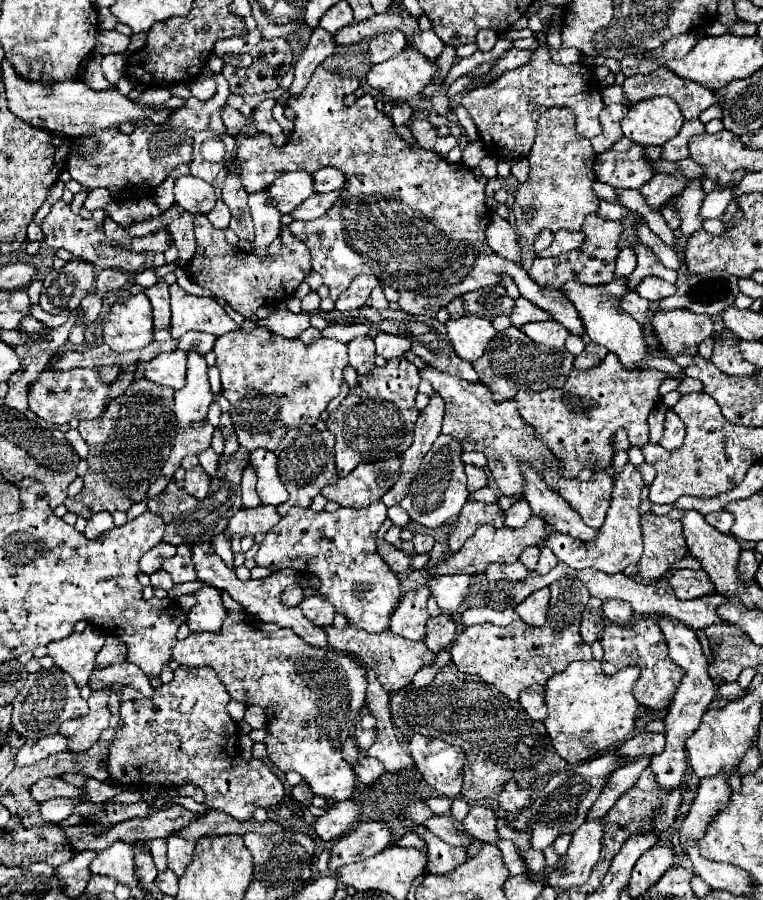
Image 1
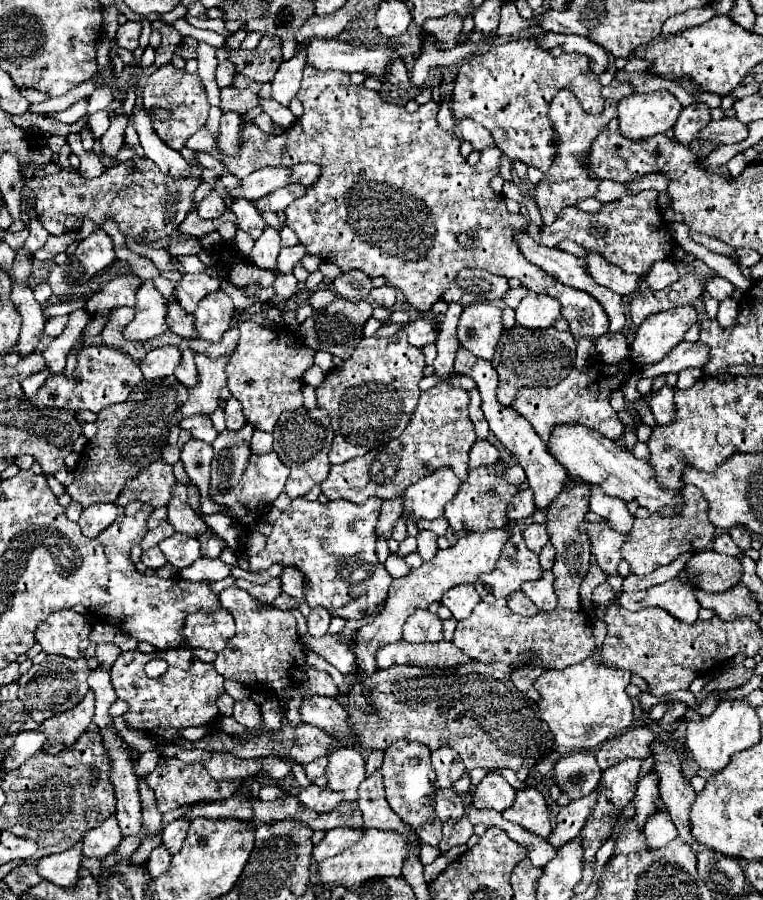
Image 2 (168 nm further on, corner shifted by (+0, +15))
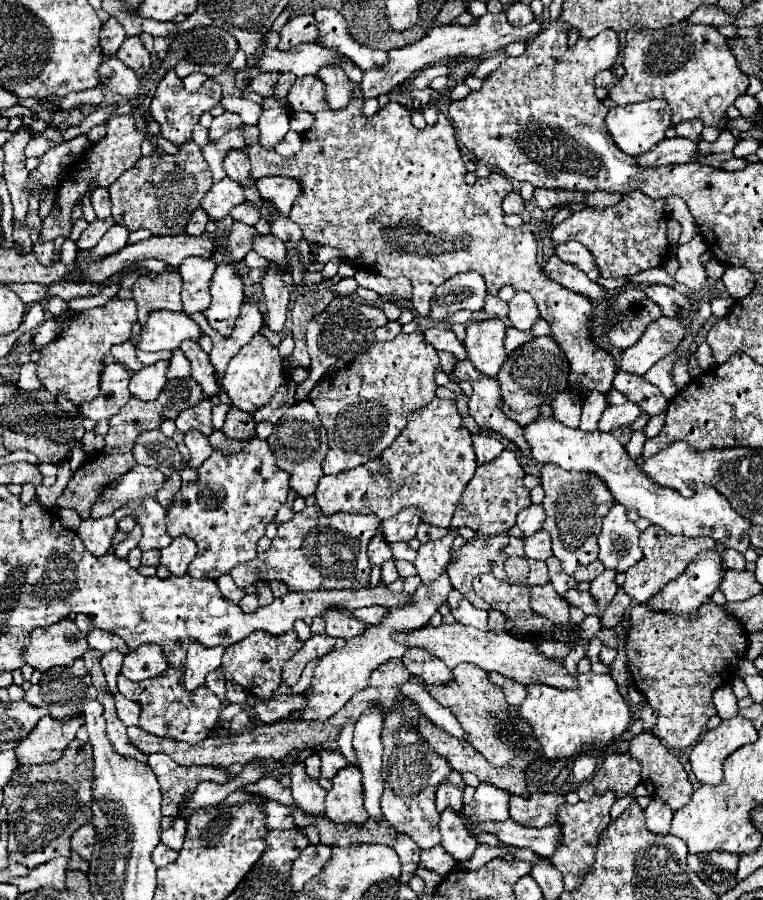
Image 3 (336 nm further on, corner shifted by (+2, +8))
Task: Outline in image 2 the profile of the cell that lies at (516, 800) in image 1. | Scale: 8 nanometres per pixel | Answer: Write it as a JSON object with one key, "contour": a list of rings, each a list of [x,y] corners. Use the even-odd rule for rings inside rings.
{"contour":[[[488,773],[472,791],[472,801],[476,809],[496,809],[504,811],[514,803],[516,791],[508,785],[508,781],[498,773]]]}

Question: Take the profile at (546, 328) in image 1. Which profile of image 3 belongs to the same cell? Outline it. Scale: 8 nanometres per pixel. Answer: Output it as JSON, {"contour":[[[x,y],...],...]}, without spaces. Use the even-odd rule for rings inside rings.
{"contour":[[[518,292],[508,304],[510,304],[510,314],[508,314],[510,326],[522,332],[530,332],[536,320],[540,320],[538,306],[528,292]]]}

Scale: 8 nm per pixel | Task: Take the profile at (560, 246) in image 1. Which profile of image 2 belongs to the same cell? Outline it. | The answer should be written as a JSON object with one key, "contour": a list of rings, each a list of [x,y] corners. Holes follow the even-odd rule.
{"contour":[[[640,191],[636,195],[624,195],[618,201],[606,203],[598,213],[586,213],[576,207],[566,207],[552,225],[540,231],[540,244],[556,247],[565,239],[576,241],[588,251],[598,251],[606,261],[618,265],[626,273],[644,275],[654,261],[666,259],[674,251],[674,243],[666,231],[666,221],[656,203],[658,191]]]}

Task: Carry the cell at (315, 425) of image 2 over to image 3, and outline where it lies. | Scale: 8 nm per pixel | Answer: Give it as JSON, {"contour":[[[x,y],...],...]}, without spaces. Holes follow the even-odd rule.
{"contour":[[[304,400],[304,402],[292,404],[286,410],[286,414],[274,424],[268,444],[270,444],[272,454],[276,456],[278,466],[290,474],[290,488],[302,498],[312,496],[316,492],[318,480],[324,476],[322,460],[326,458],[326,452],[328,452],[326,430],[322,426],[312,402]]]}

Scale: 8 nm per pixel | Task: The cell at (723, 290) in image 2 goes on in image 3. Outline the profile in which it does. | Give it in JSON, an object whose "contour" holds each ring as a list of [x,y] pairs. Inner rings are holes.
{"contour":[[[696,234],[688,244],[676,244],[674,254],[680,260],[680,270],[676,272],[674,280],[686,284],[696,292],[712,292],[710,280],[706,278],[706,268],[700,264],[700,254],[706,250],[708,246],[700,234]]]}

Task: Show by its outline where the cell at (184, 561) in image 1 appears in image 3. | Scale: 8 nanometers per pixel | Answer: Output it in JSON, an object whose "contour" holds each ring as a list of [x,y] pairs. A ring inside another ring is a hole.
{"contour":[[[178,536],[172,540],[170,546],[160,552],[160,564],[166,566],[174,576],[184,576],[196,556],[196,544],[188,536]]]}

